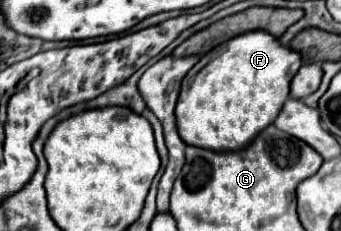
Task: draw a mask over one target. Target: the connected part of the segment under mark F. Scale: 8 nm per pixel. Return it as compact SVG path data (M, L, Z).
M262 31L238 35L222 47L226 49L206 63L180 91L176 123L180 137L188 145L212 151L238 151L276 119L290 95L290 81L302 59L300 53Z

